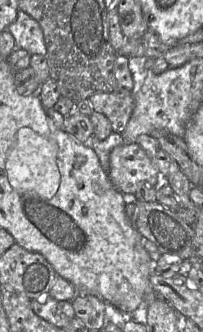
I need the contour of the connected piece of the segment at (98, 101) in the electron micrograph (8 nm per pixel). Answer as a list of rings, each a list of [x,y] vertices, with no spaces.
[[[132,91],[98,92],[88,99],[95,111],[107,116],[113,132],[121,134],[126,129],[135,107]]]

